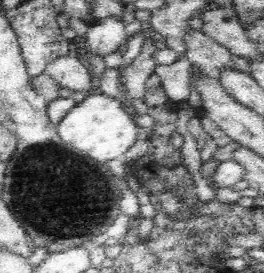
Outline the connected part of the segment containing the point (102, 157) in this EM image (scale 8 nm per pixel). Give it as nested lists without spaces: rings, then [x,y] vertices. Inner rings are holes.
[[[100,91],[88,93],[84,101],[72,109],[56,126],[60,139],[71,150],[82,152],[94,161],[104,164],[112,159],[123,158],[124,153],[137,140],[139,128],[134,119],[122,109],[120,102]]]

